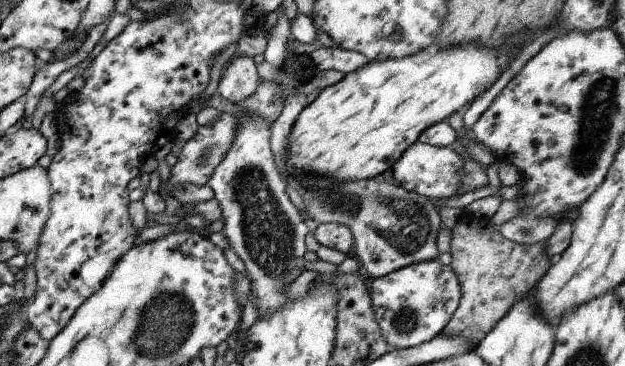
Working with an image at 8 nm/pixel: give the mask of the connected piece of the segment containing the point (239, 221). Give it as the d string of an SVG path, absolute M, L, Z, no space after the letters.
M239 113L239 133L235 133L231 149L207 181L221 206L221 233L249 273L251 296L259 319L294 300L294 296L283 289L305 271L305 240L311 232L289 199L287 182L281 179L275 167L269 144L271 125L269 121L251 121L247 113Z

